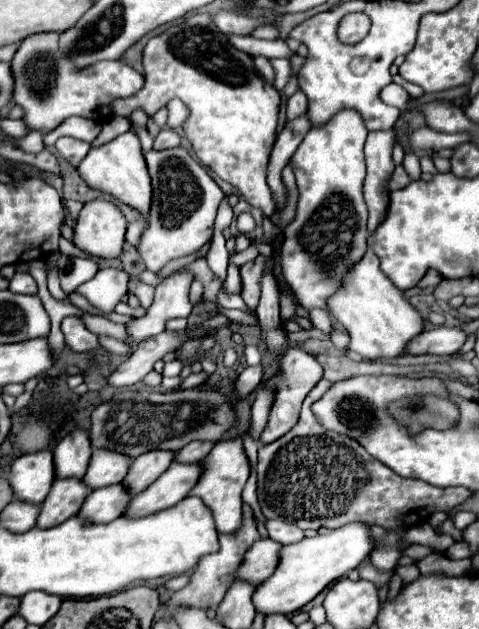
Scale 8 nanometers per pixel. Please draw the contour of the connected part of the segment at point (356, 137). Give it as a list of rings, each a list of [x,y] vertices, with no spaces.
[[[340,110],[328,124],[310,128],[290,158],[298,184],[298,208],[294,222],[284,228],[282,274],[294,300],[306,310],[326,308],[326,298],[336,292],[344,272],[368,248],[368,210],[362,198],[366,134],[356,110]]]

